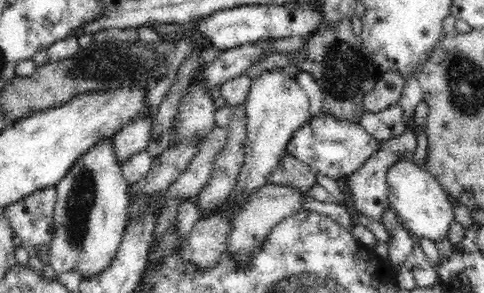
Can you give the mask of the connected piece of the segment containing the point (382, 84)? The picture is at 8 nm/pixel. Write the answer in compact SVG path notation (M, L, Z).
M385 73L375 84L375 87L363 97L363 106L369 113L379 113L381 109L387 109L387 105L393 105L401 99L406 79L401 73Z

